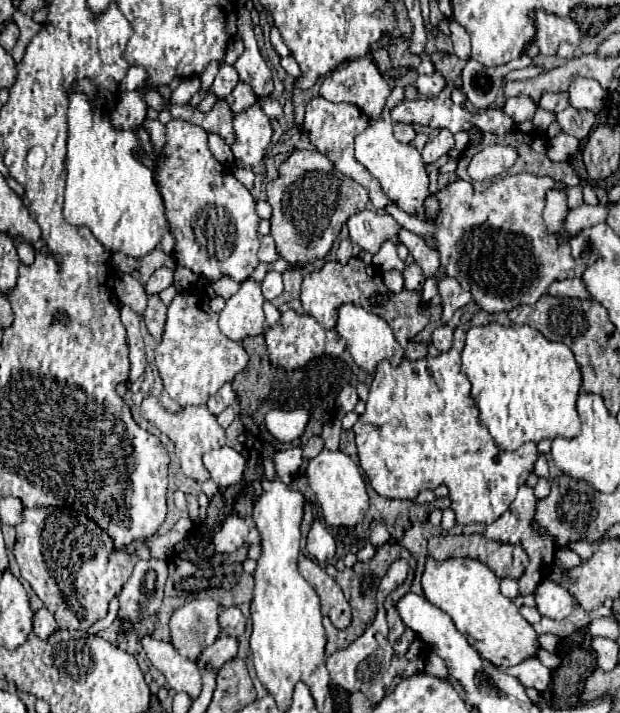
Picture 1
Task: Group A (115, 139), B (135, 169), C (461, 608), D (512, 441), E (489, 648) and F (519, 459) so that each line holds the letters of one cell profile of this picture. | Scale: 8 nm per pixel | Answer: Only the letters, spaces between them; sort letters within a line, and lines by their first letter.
A B
C E
D
F

